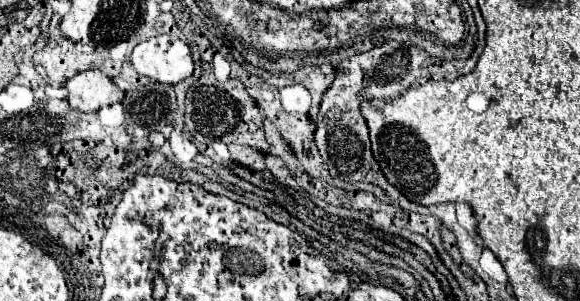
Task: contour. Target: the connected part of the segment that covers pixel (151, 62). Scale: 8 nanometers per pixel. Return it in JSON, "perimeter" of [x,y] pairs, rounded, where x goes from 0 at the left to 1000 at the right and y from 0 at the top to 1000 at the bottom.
{"perimeter":[[[272,113],[241,140],[224,199],[238,246],[279,279],[307,279],[334,239],[328,153],[300,113]]]}

